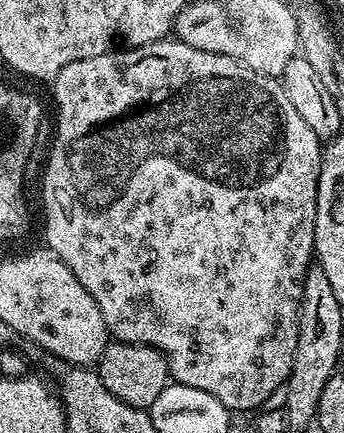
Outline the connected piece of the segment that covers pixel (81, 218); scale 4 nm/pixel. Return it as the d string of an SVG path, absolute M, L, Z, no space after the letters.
M174 37L157 39L148 45L115 49L108 53L100 53L100 57L84 57L84 61L72 61L72 65L64 65L60 73L52 80L54 99L58 102L58 136L54 139L54 148L50 151L50 160L46 163L46 172L42 175L42 203L46 206L46 243L53 254L57 255L68 269L92 293L96 305L100 305L100 313L104 317L107 332L117 342L139 343L155 347L168 361L170 378L180 385L188 385L192 389L204 389L204 393L212 393L220 405L224 405L232 413L238 411L257 412L264 401L281 385L285 384L292 369L292 357L296 353L296 337L298 336L298 312L302 309L302 286L306 277L306 270L312 265L314 253L314 226L318 212L318 186L320 185L320 165L324 150L323 140L312 133L312 129L296 113L292 101L288 101L288 93L284 93L281 82L275 76L256 73L248 69L240 61L220 53L208 53L204 49L192 49L192 45L179 41Z

